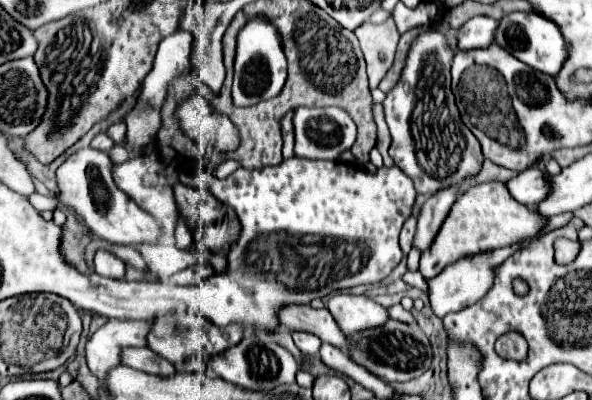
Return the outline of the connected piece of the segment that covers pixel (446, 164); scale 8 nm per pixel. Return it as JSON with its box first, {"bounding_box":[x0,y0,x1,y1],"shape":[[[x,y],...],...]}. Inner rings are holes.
{"bounding_box":[384,31,484,195],"shape":[[[436,31],[422,33],[410,47],[406,67],[402,71],[398,85],[386,95],[386,101],[384,101],[386,123],[392,133],[390,157],[414,181],[416,191],[424,193],[424,195],[434,195],[436,191],[442,191],[450,185],[460,185],[468,177],[476,177],[480,173],[482,161],[484,161],[484,155],[480,151],[480,143],[470,133],[470,129],[462,123],[460,113],[456,109],[454,95],[450,91],[452,57],[454,57],[454,53],[448,51],[448,45],[444,43],[444,35],[440,35]]]}

